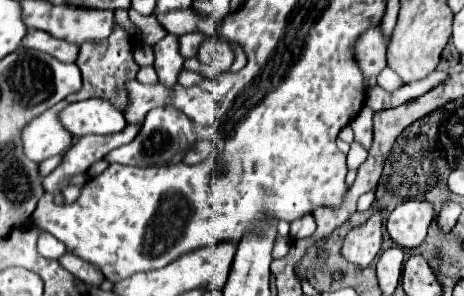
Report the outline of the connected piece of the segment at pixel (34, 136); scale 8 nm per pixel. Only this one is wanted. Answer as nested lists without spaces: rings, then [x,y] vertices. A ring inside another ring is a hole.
[[[59,102],[53,110],[43,112],[41,116],[33,118],[23,130],[21,130],[21,142],[23,152],[33,162],[43,162],[55,154],[63,154],[71,146],[71,136],[63,132],[57,112],[59,108],[65,108],[67,102]]]

